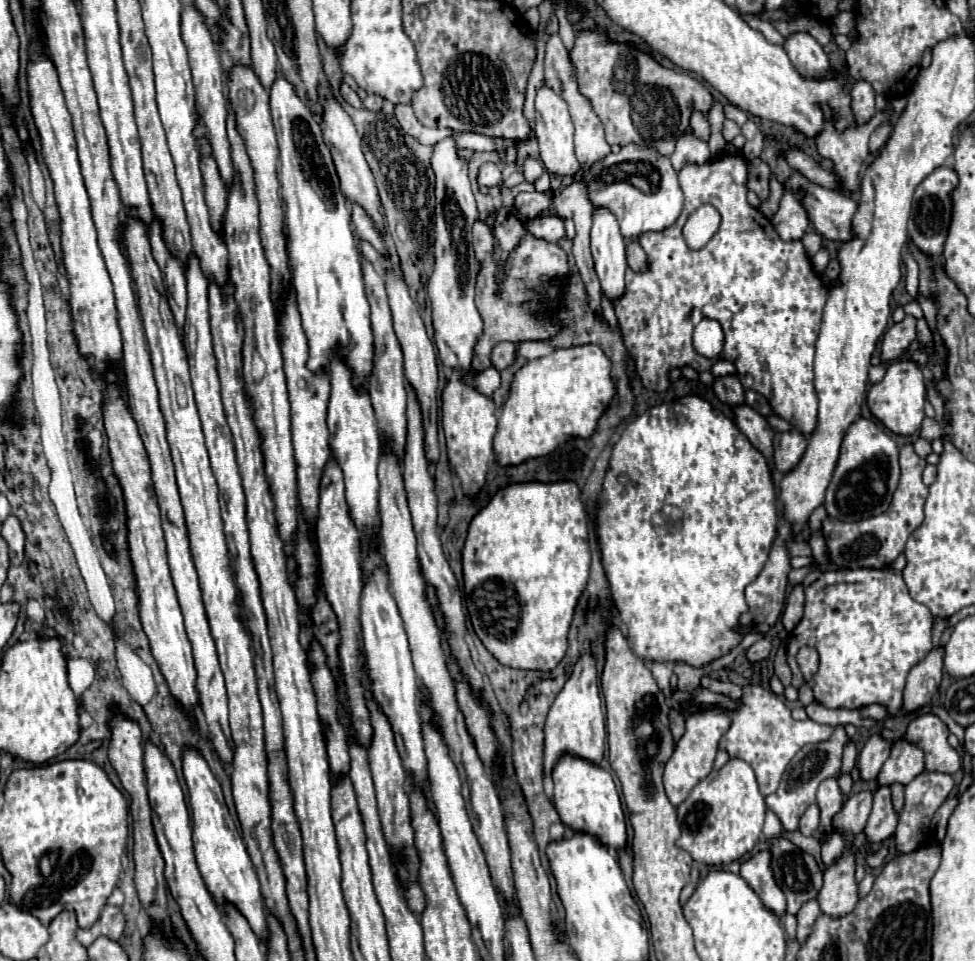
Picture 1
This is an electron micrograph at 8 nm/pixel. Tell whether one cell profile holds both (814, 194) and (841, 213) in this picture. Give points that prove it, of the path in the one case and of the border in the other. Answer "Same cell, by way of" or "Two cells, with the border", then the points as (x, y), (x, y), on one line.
Same cell, by way of (823, 198), (847, 209)

